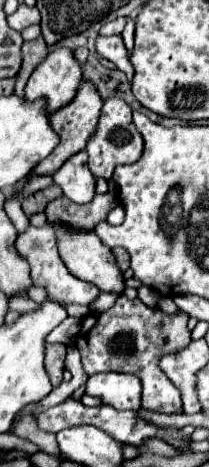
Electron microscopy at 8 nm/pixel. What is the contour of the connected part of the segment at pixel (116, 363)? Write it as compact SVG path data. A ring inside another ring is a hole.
M120 295L116 303L104 313L88 313L76 335L76 347L82 355L82 365L88 375L104 371L132 371L142 381L142 409L154 413L182 413L182 403L176 387L168 383L168 377L160 371L158 359L168 351L188 347L190 329L188 315L168 315L164 311L148 309L140 299L130 301Z

